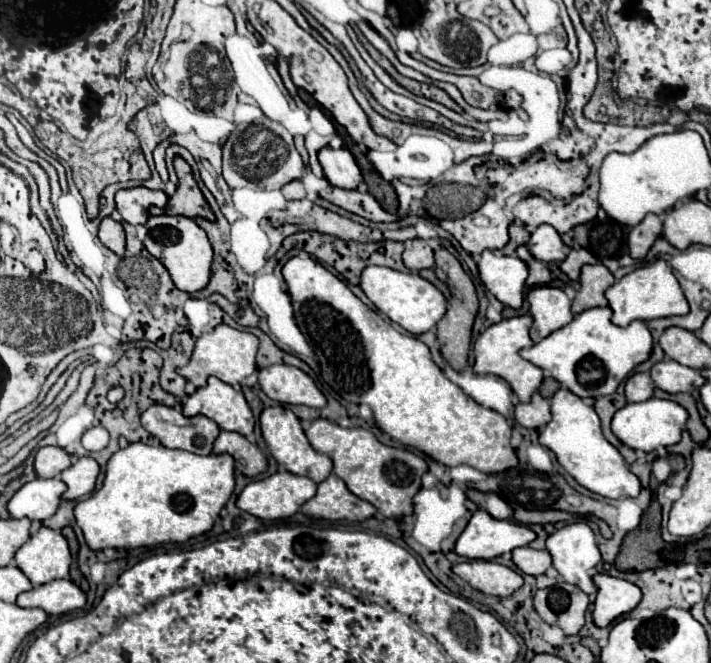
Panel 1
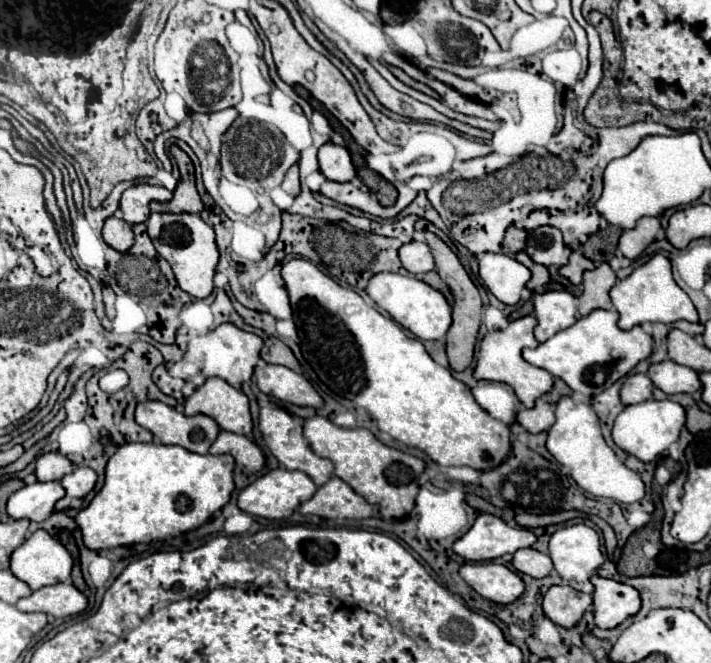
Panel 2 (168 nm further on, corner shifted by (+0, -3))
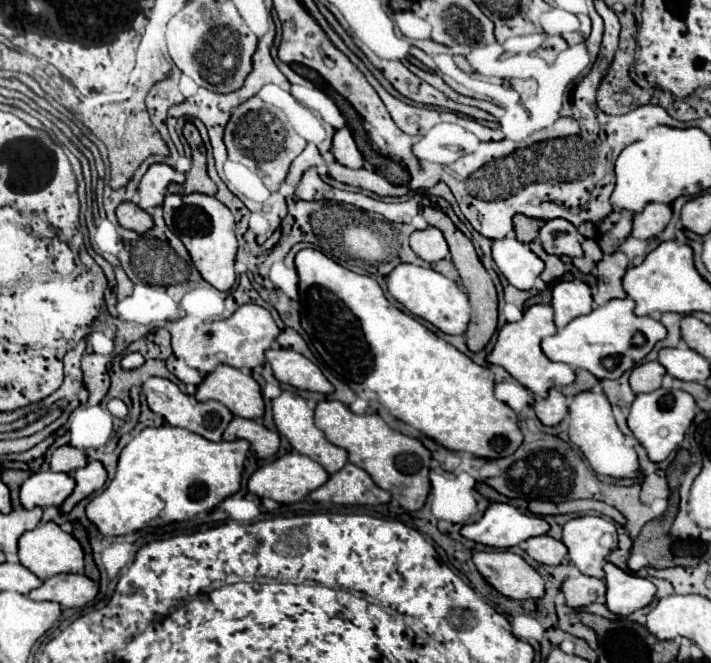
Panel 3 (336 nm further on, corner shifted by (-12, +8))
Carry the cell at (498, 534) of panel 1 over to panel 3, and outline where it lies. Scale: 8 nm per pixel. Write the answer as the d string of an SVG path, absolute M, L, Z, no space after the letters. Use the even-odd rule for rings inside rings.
M490 503L480 521L464 525L460 533L476 543L510 549L530 537L546 535L550 525L541 516L523 513L508 503Z

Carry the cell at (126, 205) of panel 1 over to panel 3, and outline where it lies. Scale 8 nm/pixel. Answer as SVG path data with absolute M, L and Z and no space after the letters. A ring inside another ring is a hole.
M166 163L150 165L150 169L146 171L146 175L142 177L142 181L138 185L138 195L140 195L138 207L150 209L150 207L162 205L166 187L170 183L184 183L184 181L186 181L186 175Z

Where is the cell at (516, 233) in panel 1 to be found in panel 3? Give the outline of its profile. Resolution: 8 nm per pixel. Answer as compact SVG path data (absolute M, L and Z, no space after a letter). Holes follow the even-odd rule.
M516 215L514 217L514 231L516 231L516 239L522 243L530 243L538 237L538 229L540 223L536 219L530 219L526 215Z

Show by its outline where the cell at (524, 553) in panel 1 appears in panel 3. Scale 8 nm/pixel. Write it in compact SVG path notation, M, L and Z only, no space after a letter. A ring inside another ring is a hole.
M538 535L524 541L524 551L538 563L544 565L560 565L566 561L568 549L562 541L552 539L550 535Z

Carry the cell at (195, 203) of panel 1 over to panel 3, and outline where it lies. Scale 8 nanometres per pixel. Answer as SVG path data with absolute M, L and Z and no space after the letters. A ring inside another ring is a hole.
M186 121L182 133L188 139L188 145L192 149L192 167L186 173L186 183L184 185L172 183L172 185L168 185L168 191L170 193L180 193L180 195L186 195L186 193L214 195L218 187L206 173L206 147L202 143L202 137L200 137L196 125L192 121Z

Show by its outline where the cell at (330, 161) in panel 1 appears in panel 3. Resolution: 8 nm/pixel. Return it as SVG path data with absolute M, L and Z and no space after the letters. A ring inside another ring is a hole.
M342 127L342 129L336 131L334 141L332 141L332 153L334 153L334 159L338 163L348 165L348 167L356 167L358 169L364 163L364 157L358 151L358 147L354 143L354 137L352 137L348 127Z

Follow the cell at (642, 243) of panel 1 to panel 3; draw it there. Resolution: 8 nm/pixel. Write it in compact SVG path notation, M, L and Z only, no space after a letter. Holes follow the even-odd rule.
M648 203L644 207L644 211L634 217L632 237L636 237L636 239L656 237L668 225L670 215L672 215L670 205L666 205L666 203Z

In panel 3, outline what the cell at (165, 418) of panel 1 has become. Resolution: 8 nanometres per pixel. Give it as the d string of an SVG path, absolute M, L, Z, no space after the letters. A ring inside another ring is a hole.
M150 377L146 383L144 383L144 393L146 393L146 401L148 401L148 407L162 415L170 425L174 427L184 427L192 433L198 433L202 435L204 439L210 439L210 441L220 441L222 439L222 433L224 429L228 427L228 423L232 421L232 413L226 405L218 403L218 401L196 401L192 395L186 395L178 389L176 383L168 381L168 379L162 379L162 377Z

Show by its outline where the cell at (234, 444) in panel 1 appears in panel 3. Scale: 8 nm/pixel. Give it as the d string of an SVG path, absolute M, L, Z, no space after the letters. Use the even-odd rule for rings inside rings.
M234 417L230 421L228 429L224 431L224 439L226 441L246 439L250 443L252 455L256 455L258 459L272 457L280 447L278 433L266 429L262 423L258 423L254 419L244 419L244 417Z

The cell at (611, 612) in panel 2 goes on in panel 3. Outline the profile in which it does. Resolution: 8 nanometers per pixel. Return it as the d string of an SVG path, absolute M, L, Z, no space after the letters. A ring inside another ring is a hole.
M606 563L604 565L606 573L606 607L620 617L628 617L636 609L646 607L656 593L656 587L634 573L626 573L620 567Z

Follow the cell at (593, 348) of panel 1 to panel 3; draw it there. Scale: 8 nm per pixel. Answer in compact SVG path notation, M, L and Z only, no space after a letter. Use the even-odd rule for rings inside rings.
M612 299L606 305L594 309L588 315L580 315L570 321L556 335L542 341L542 351L552 361L562 361L570 367L588 369L596 379L618 379L624 371L640 363L652 347L666 337L666 327L652 317L638 317L634 313L634 301Z

